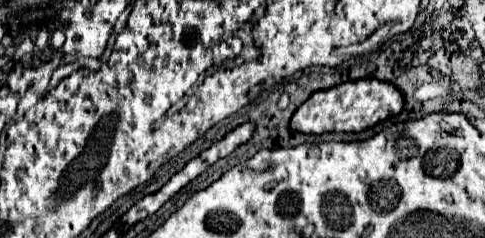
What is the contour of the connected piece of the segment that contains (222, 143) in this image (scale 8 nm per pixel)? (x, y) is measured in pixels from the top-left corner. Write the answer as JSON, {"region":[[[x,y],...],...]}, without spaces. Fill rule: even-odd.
{"region":[[[244,123],[244,125],[236,127],[234,131],[230,131],[224,139],[216,141],[210,149],[206,149],[206,151],[200,155],[204,167],[210,167],[214,161],[230,155],[238,145],[246,143],[246,141],[252,137],[252,133],[254,133],[254,123]]]}

